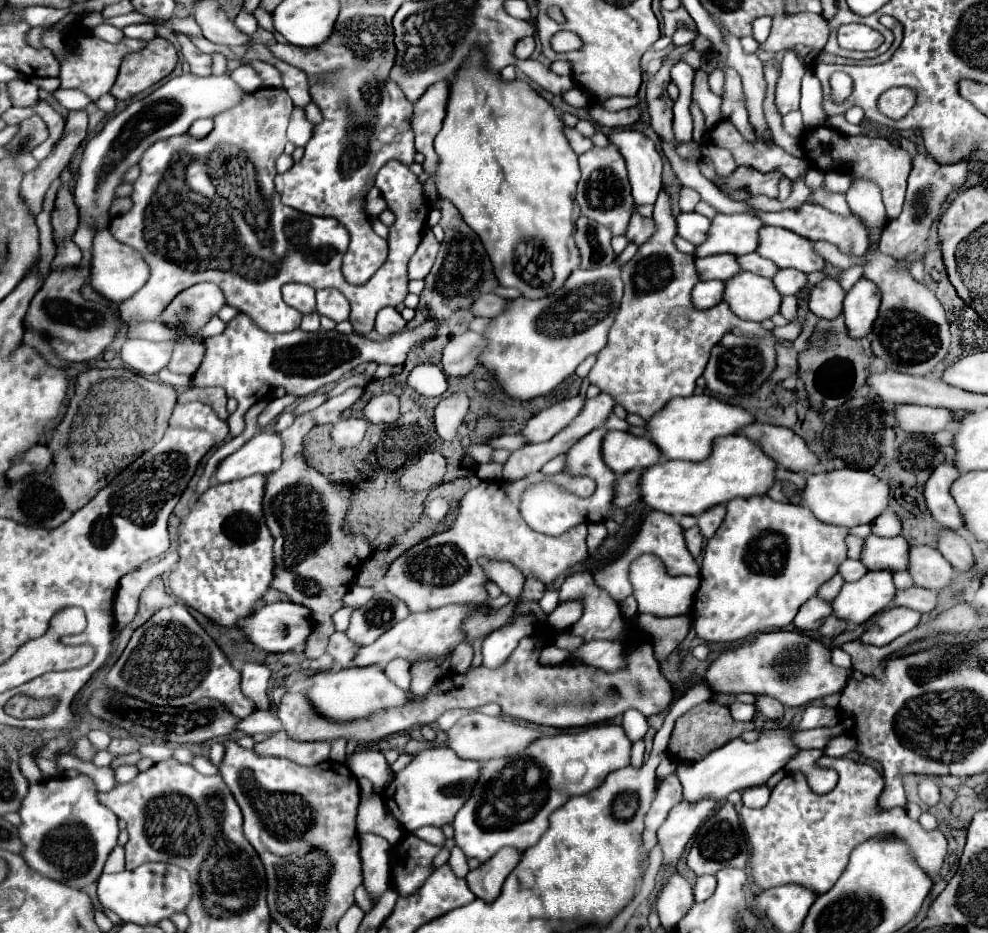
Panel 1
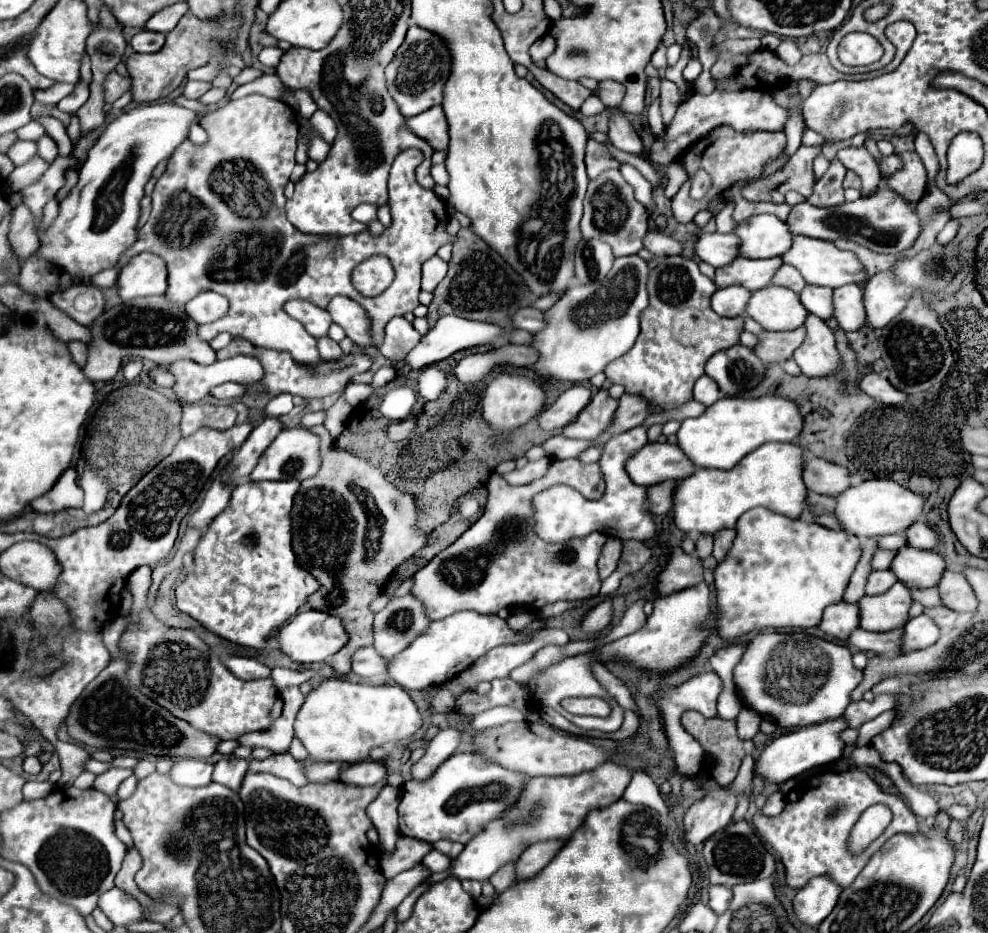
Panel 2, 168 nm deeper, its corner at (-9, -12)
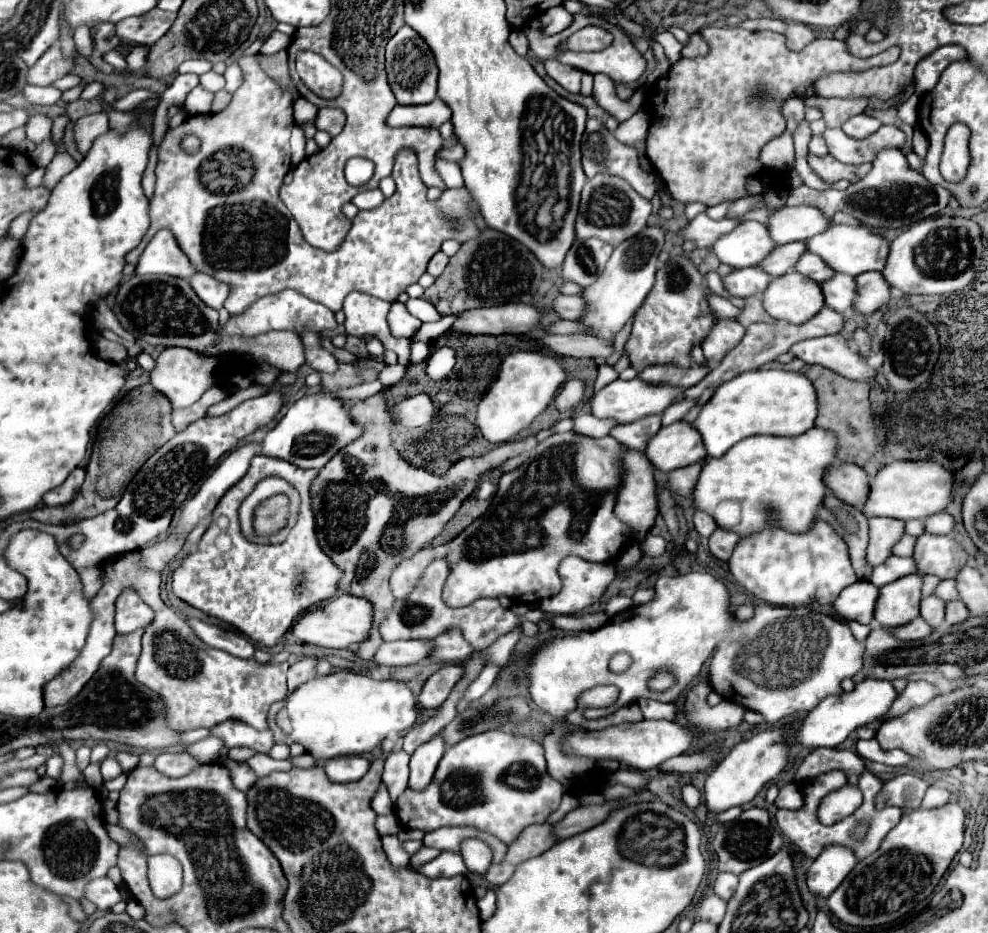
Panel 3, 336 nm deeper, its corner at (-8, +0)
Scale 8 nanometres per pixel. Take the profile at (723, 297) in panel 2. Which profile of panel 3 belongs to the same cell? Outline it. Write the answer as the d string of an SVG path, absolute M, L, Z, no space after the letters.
M748 267L748 269L734 269L730 275L722 277L724 289L732 295L732 297L750 297L756 293L762 293L766 289L766 285L770 283L770 275L766 275L764 271L756 269L756 267Z

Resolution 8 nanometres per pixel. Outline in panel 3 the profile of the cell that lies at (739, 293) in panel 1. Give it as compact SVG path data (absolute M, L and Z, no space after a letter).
M798 273L774 277L762 293L762 305L774 319L788 323L806 323L824 307L820 285Z

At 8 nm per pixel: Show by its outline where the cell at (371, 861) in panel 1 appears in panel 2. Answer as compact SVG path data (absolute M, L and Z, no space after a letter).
M385 785L377 795L377 799L367 807L367 815L379 831L379 845L383 847L385 853L391 853L399 839L399 823L395 815L397 803L399 803L399 789Z

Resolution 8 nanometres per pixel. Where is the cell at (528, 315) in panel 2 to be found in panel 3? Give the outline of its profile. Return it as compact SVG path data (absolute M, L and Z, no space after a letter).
M558 295L552 301L552 313L558 317L564 317L564 319L570 319L570 321L576 321L580 317L582 307L584 307L584 299L578 295L574 295L574 297Z

